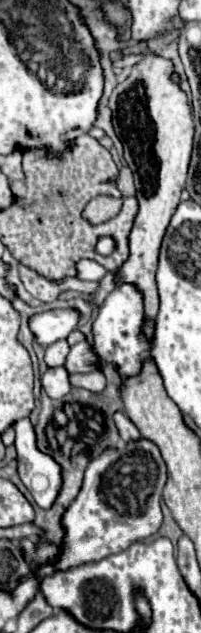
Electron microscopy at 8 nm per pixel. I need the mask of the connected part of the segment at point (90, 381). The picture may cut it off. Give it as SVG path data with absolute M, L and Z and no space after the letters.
M94 371L94 373L86 373L86 375L70 375L70 383L72 383L72 387L84 387L94 393L100 393L106 385L102 371Z

